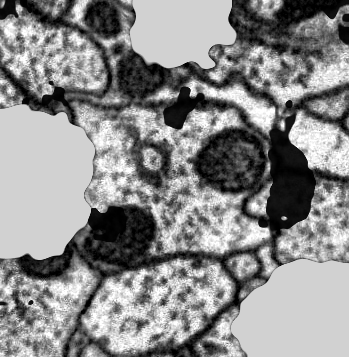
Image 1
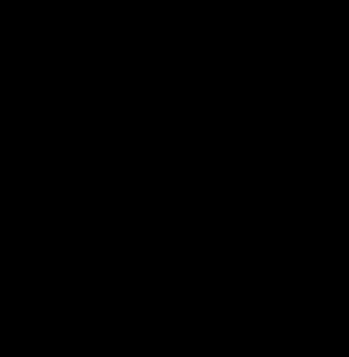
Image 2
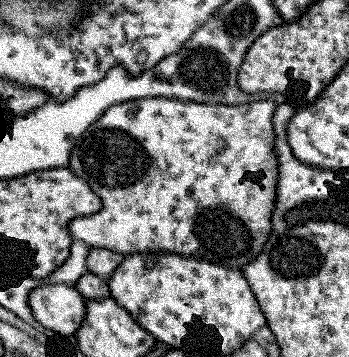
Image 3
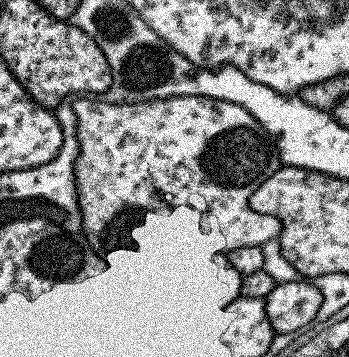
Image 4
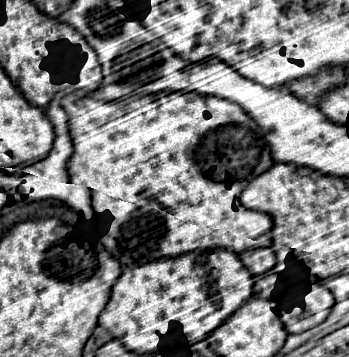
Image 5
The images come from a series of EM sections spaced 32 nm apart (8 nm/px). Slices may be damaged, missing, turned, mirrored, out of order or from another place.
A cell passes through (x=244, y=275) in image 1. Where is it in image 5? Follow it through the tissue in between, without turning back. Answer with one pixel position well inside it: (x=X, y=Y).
(x=259, y=262)

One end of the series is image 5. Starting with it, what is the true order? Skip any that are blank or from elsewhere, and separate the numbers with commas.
5, 4, 3, 1

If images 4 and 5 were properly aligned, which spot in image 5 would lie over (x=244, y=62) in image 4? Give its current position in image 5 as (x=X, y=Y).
(x=234, y=59)

